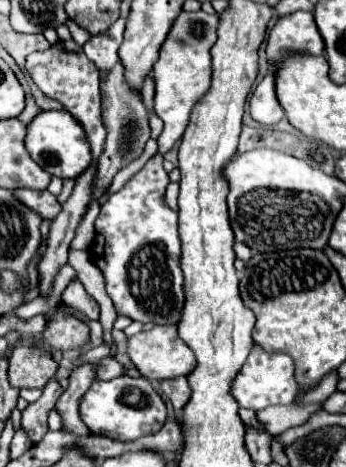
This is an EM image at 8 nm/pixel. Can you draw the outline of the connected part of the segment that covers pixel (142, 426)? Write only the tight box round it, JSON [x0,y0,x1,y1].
[79,376,167,440]

